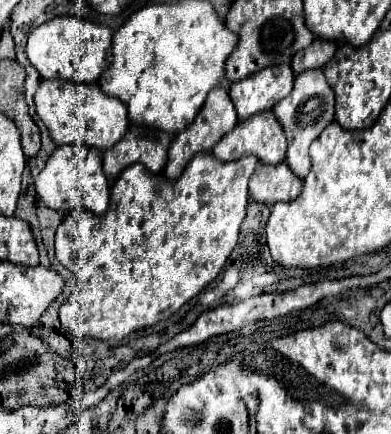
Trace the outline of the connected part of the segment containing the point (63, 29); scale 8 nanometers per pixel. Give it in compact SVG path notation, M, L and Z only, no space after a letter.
M58 16L28 34L26 56L36 68L40 78L62 78L74 82L98 82L106 70L106 56L112 42L112 30L108 26L84 22L72 16Z

